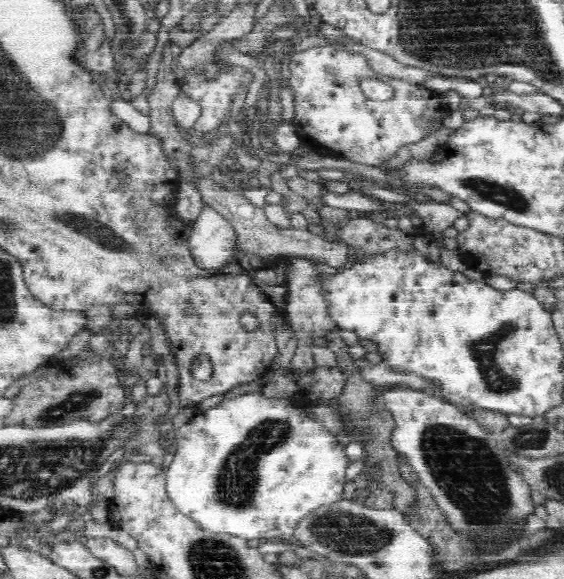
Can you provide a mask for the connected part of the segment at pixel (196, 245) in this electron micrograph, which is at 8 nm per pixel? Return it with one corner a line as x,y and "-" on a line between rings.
201,212
192,224
188,246
195,265
220,268
232,258
237,243
234,227
219,213

